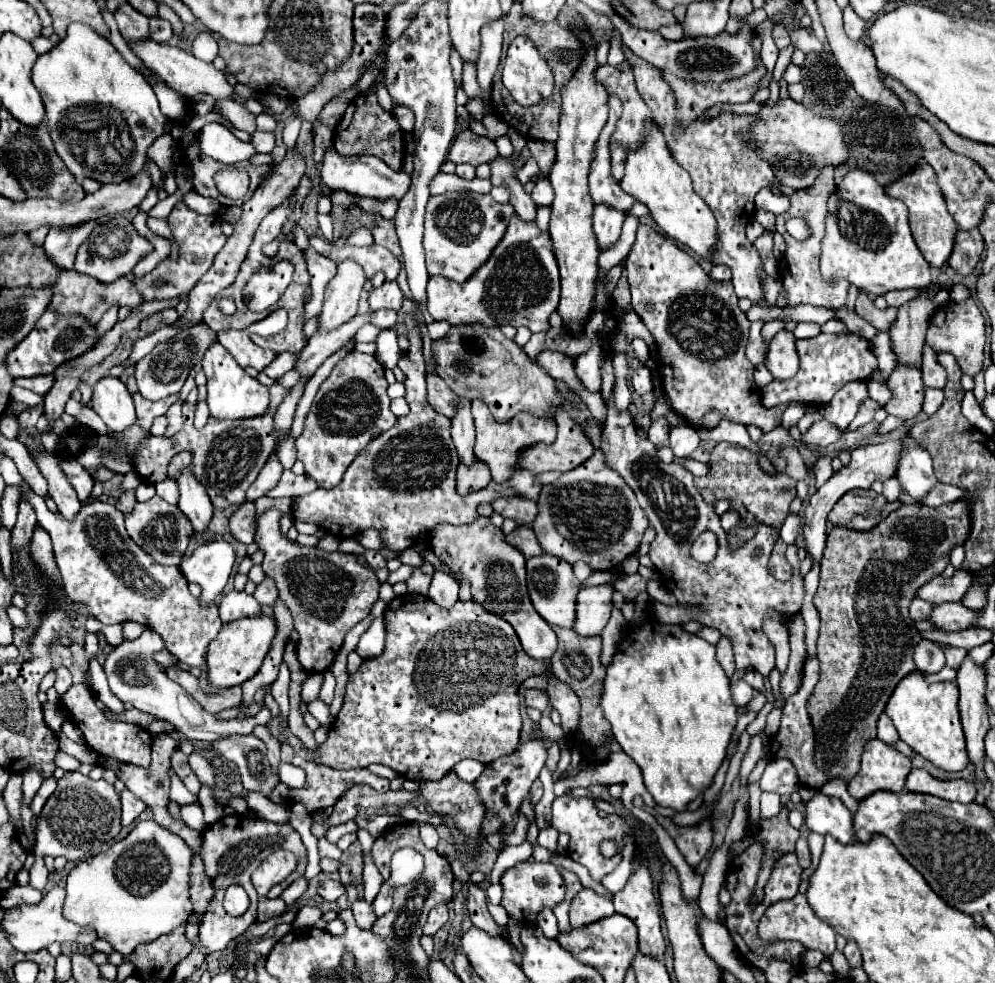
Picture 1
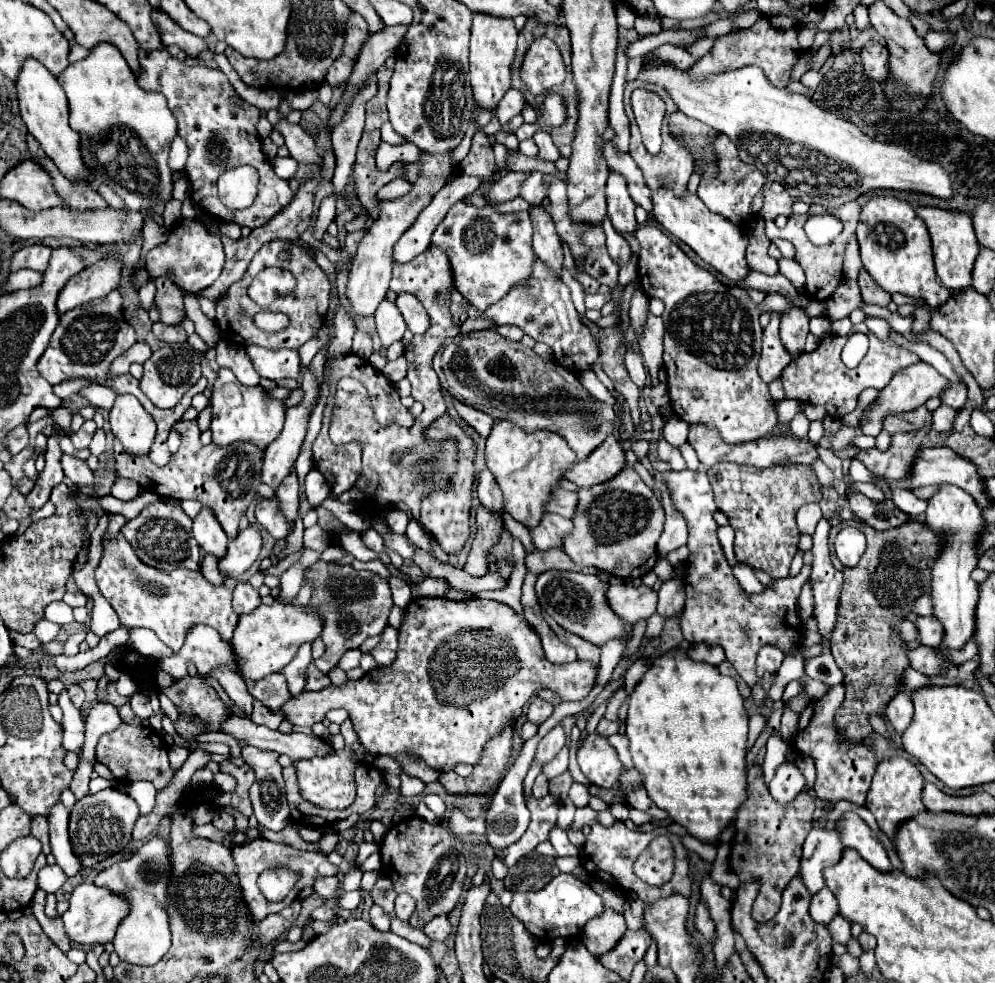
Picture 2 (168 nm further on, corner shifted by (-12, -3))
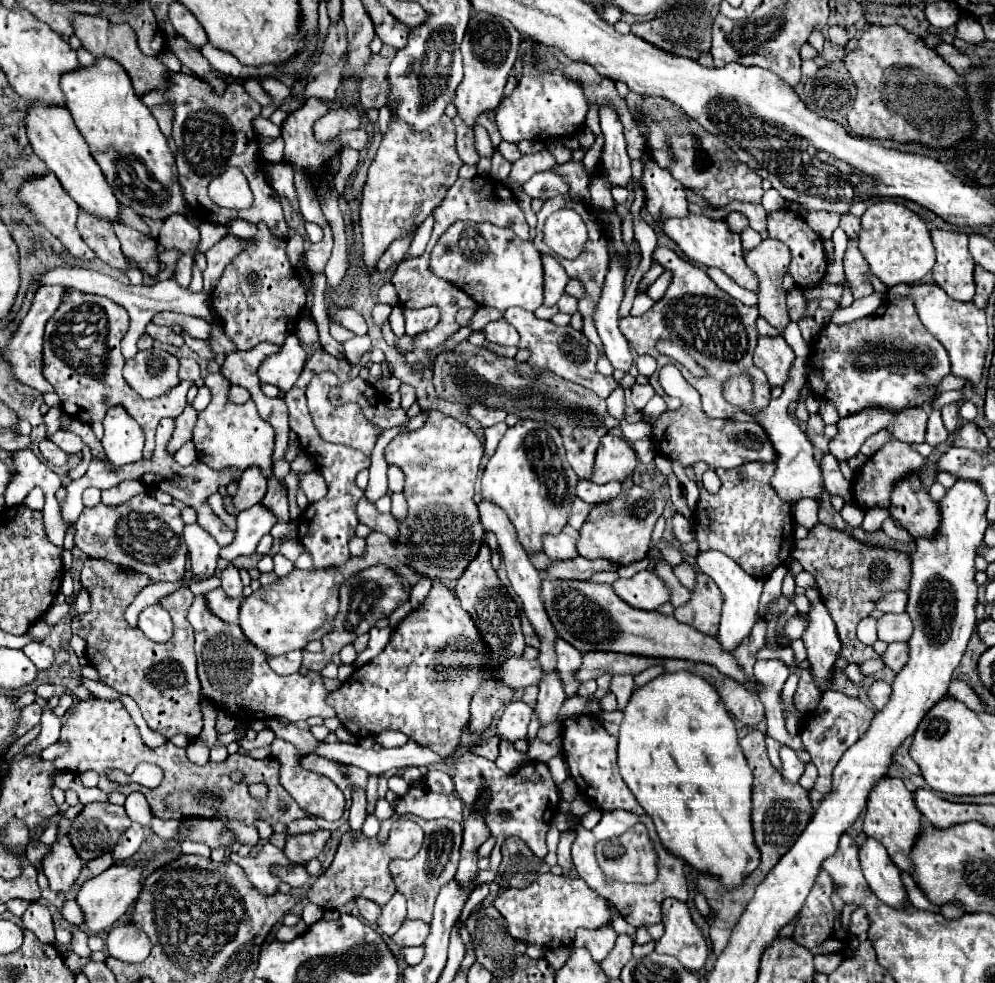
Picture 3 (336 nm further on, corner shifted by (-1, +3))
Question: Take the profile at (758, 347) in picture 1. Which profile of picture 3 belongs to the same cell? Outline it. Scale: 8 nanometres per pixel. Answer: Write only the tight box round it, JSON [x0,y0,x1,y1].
[754,336,794,386]

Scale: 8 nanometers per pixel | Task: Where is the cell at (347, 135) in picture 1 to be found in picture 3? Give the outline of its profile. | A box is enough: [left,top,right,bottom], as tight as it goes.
[360,46,394,114]

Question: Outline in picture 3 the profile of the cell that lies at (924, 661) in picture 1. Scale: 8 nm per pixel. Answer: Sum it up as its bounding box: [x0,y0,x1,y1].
[882,642,908,672]

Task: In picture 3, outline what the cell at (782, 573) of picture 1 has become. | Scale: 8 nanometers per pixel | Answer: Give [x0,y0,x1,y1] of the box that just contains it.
[694,462,794,578]

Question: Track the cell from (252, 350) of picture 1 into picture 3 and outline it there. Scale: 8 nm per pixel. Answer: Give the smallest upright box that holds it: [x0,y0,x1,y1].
[258,334,306,390]

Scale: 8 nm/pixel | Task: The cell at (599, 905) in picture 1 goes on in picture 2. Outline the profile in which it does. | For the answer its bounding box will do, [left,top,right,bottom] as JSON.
[583,908,627,956]

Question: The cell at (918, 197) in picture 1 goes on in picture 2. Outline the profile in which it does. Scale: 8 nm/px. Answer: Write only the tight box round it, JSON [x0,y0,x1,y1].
[917,208,979,292]

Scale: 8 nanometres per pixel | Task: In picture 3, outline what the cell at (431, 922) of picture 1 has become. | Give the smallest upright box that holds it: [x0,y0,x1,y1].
[392,920,430,946]

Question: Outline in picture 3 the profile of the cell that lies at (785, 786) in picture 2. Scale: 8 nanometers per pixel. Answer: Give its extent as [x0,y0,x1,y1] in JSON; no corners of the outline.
[780,746,804,782]

